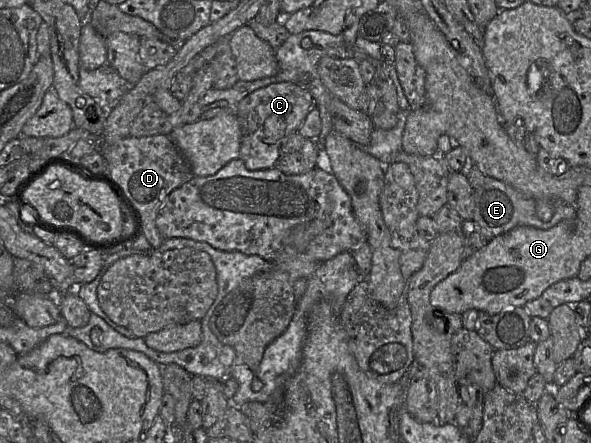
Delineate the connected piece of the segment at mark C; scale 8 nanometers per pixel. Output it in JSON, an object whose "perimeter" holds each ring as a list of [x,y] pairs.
{"perimeter":[[[292,82],[272,83],[259,88],[236,105],[236,117],[241,130],[240,157],[249,170],[275,167],[280,145],[285,137],[298,131],[309,111],[314,107],[310,92]]]}

